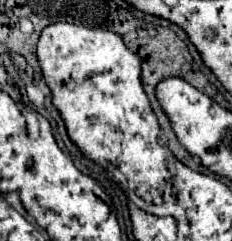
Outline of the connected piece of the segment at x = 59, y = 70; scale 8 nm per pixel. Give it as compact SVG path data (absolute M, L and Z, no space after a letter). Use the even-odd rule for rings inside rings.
M55 22L49 24L39 38L37 44L37 58L45 76L45 82L49 84L53 92L53 104L61 112L61 118L67 126L69 138L79 146L79 150L91 158L97 164L111 162L117 166L129 182L129 188L135 190L137 196L163 196L161 186L167 182L167 160L173 158L169 146L159 144L159 122L157 116L151 110L149 98L143 90L141 82L141 58L131 52L121 34L113 30L101 30L101 28L85 28L75 26L69 22Z

